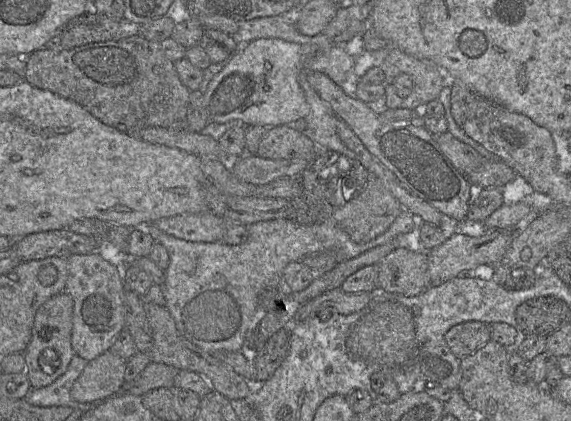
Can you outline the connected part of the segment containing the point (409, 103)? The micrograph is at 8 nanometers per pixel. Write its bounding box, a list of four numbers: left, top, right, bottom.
[344,28,448,111]

